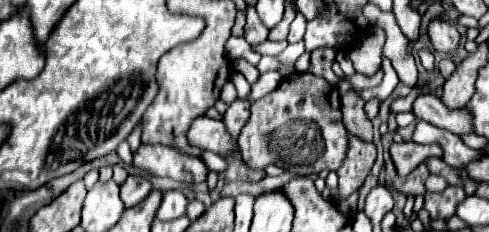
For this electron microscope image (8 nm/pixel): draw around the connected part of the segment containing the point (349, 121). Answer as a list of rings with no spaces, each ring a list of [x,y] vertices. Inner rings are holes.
[[[345,92],[341,96],[341,112],[349,134],[359,136],[361,140],[373,140],[373,126],[365,112],[365,100],[357,92]]]

